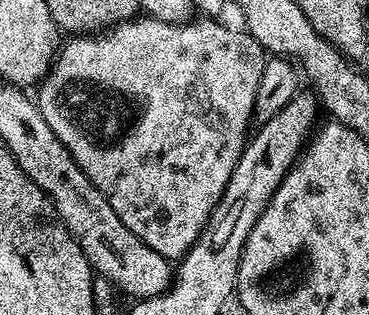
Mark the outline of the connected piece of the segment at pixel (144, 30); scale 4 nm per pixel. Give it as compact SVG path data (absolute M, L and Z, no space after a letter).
M136 17L126 19L124 23L116 23L114 27L93 35L80 35L71 37L58 48L55 61L50 71L38 84L37 102L41 117L57 133L57 137L69 149L73 161L77 161L79 168L89 177L89 181L100 193L113 205L113 213L121 217L121 221L136 237L149 249L161 253L168 261L178 261L189 250L199 235L207 228L211 215L219 206L221 197L229 185L229 179L239 158L243 155L243 148L249 142L247 122L252 122L257 101L257 89L261 81L265 52L263 46L258 43L246 30L230 31L222 27L219 21L210 18L200 18L200 23L188 21L186 23L166 23L160 19L150 17Z

